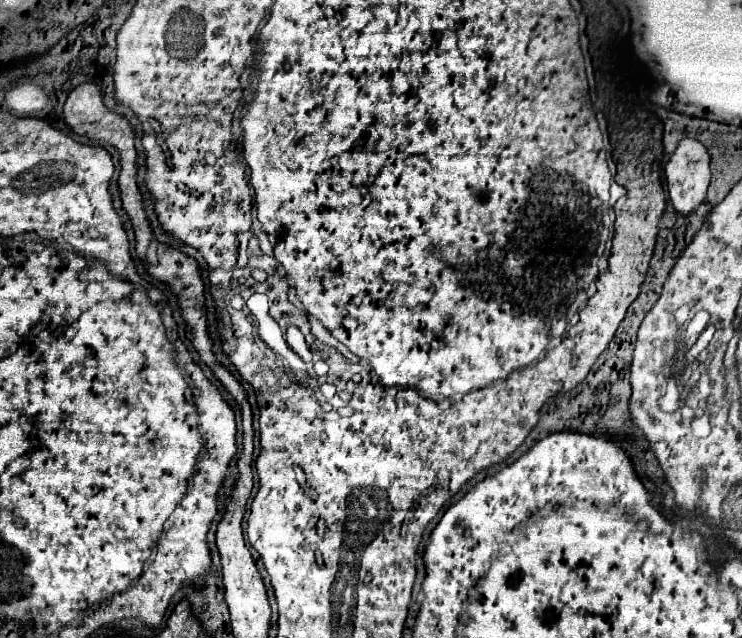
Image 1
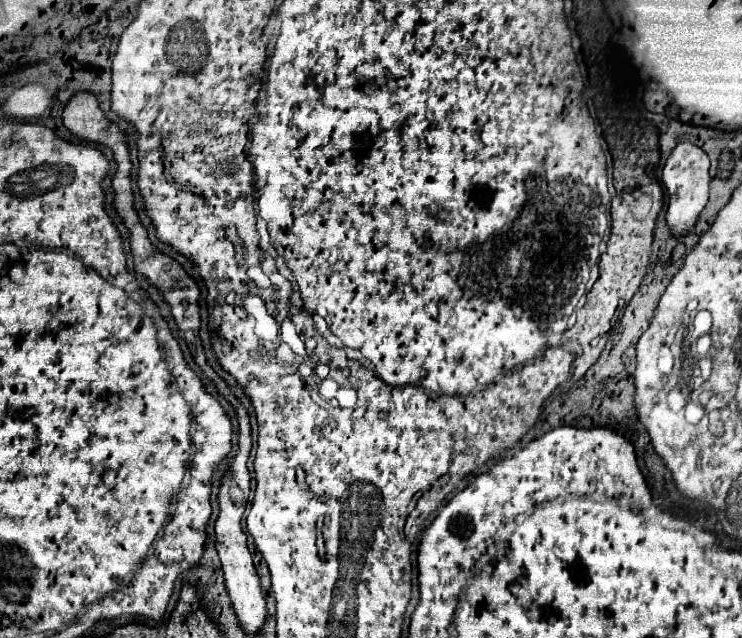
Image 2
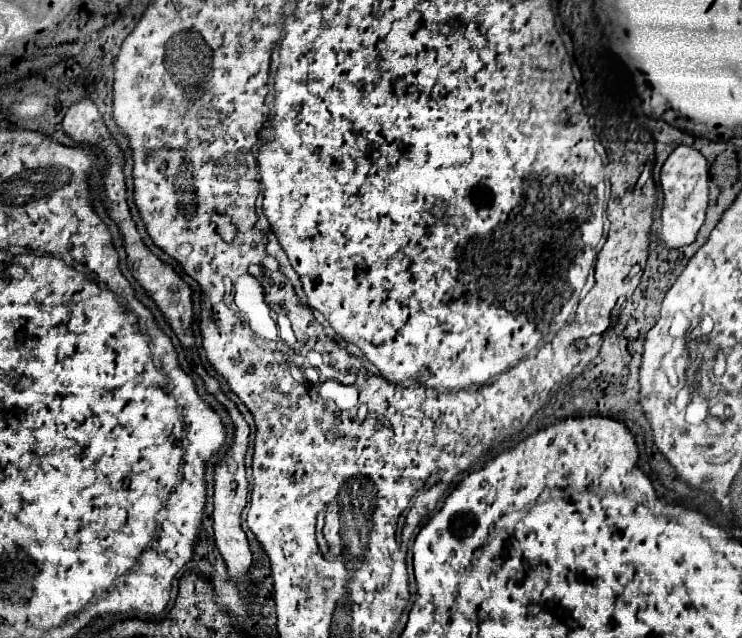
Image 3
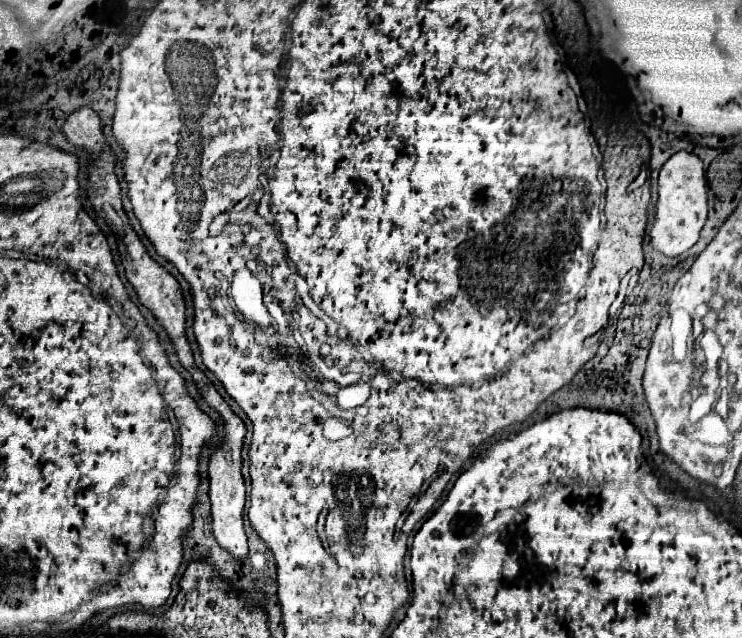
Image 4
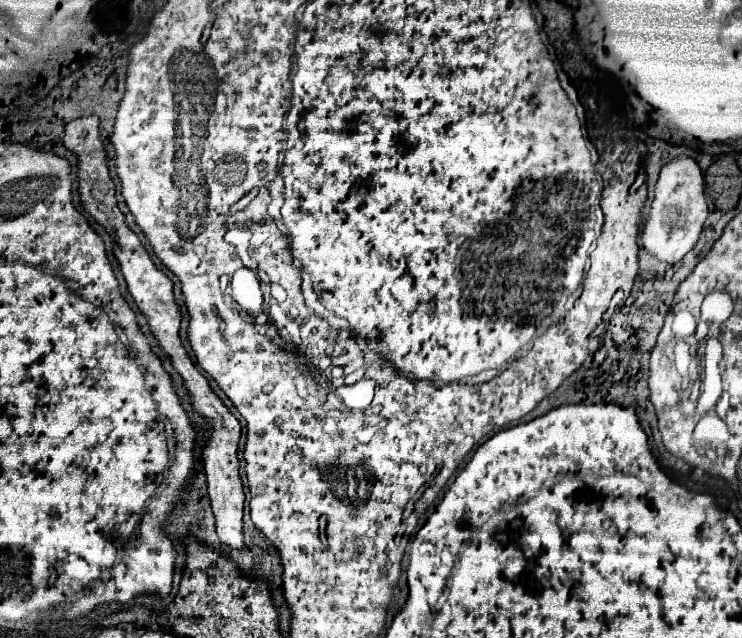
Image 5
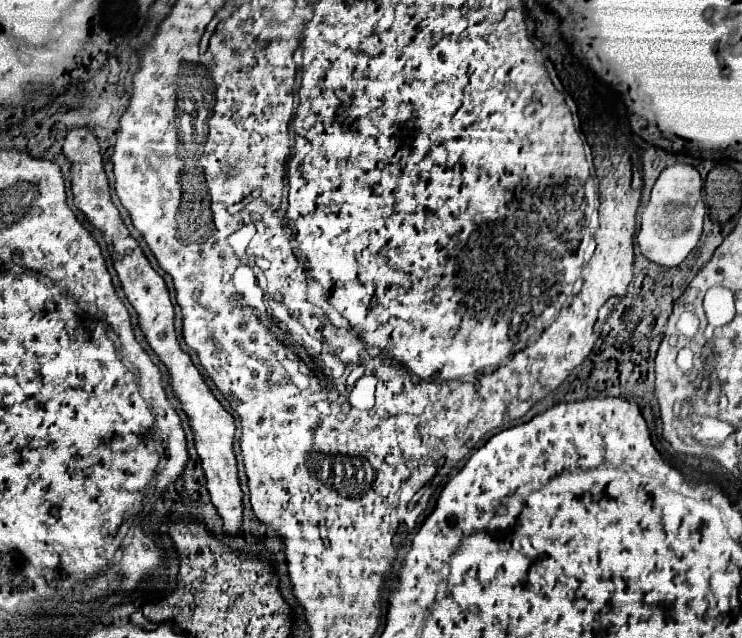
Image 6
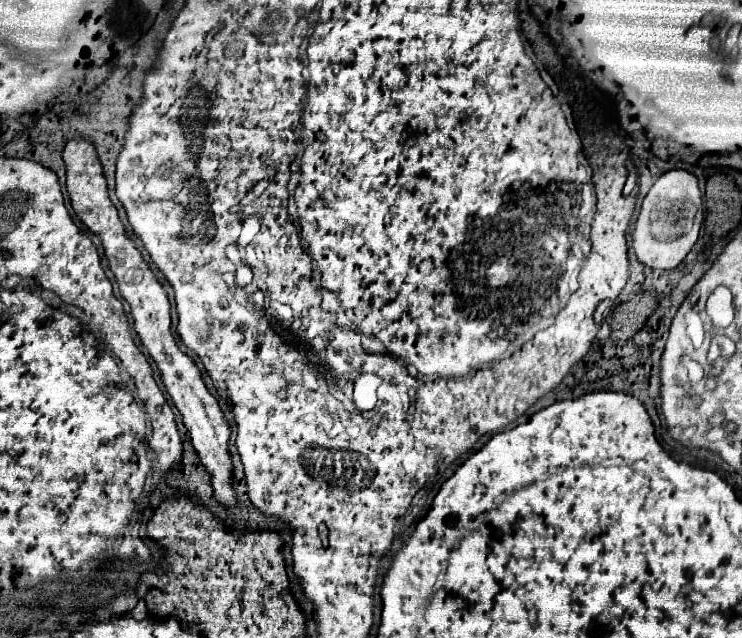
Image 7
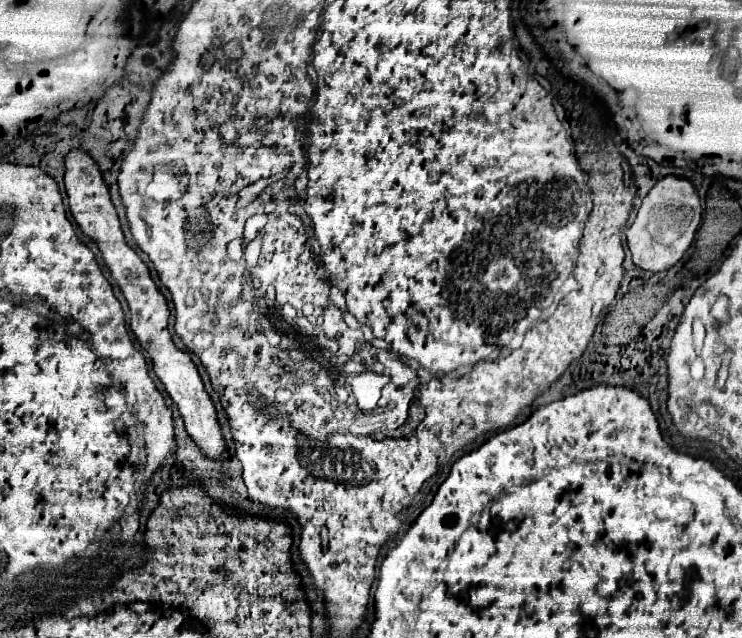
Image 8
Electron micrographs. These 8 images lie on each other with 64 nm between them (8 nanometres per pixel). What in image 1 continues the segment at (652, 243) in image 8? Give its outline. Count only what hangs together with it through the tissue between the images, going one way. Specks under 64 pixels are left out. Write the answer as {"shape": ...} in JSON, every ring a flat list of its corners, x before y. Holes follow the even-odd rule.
{"shape":[[682,138,664,174,674,208,680,214,690,214,706,198,706,188,712,178,708,150,696,138]]}

